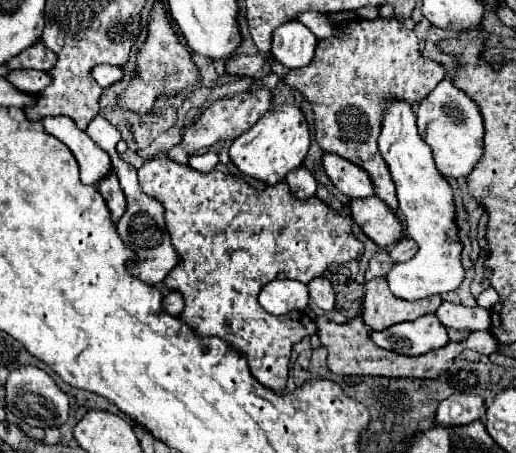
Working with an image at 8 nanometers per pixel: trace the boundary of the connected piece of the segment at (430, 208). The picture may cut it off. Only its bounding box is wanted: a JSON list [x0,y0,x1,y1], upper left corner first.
[378,102,464,300]

